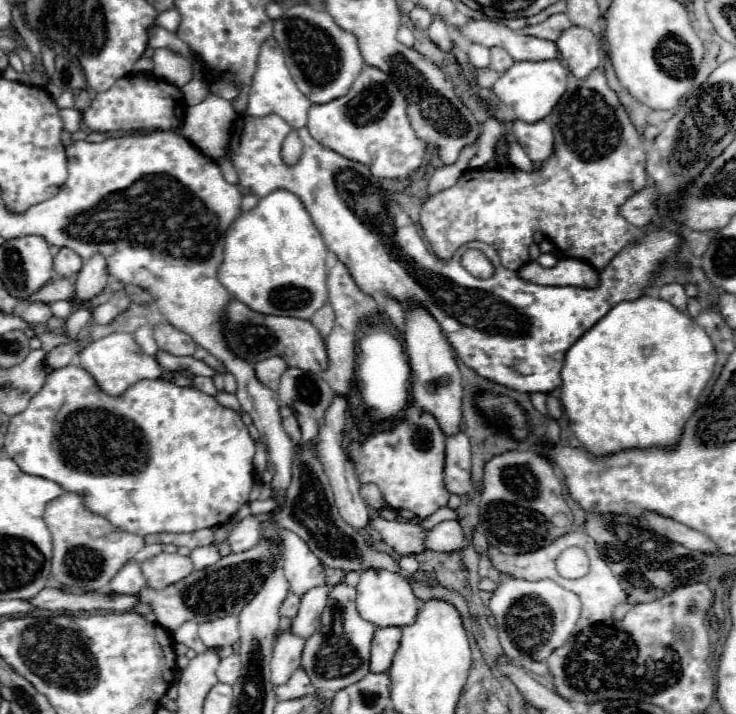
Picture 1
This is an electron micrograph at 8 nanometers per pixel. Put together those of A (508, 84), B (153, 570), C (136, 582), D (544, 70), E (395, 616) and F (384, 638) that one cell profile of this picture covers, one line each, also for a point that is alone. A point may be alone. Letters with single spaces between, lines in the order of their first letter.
A D
B
C
E
F

